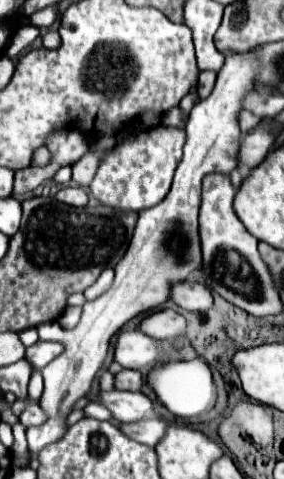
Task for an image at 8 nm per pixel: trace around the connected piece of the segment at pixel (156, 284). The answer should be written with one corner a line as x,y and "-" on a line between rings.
256,51
226,55
226,61
218,71
214,91
208,99
198,101
190,111
186,123
188,141
184,147
184,157
174,175
172,189
162,203
140,211
140,219
136,223
128,251
122,257
122,261
114,267
116,277
112,287
98,299
88,301
84,305
78,329
66,331
56,321
42,323
36,327
40,339
62,343
64,353
42,369
44,393
40,399
40,407
46,411
48,419
40,427
30,427
26,431
28,449
34,455
38,455
46,445
56,443
66,435
68,415
72,413
78,399
90,393
92,383
100,377
100,371
104,369
110,339
140,313
164,305
170,299
170,289
174,283
188,281
194,277
196,271
202,269
202,251
198,237
198,207
202,179
212,171
226,173
238,167
242,145
238,113
244,109
244,97
248,97
248,93
252,93
256,87
260,67
262,65
258,61

